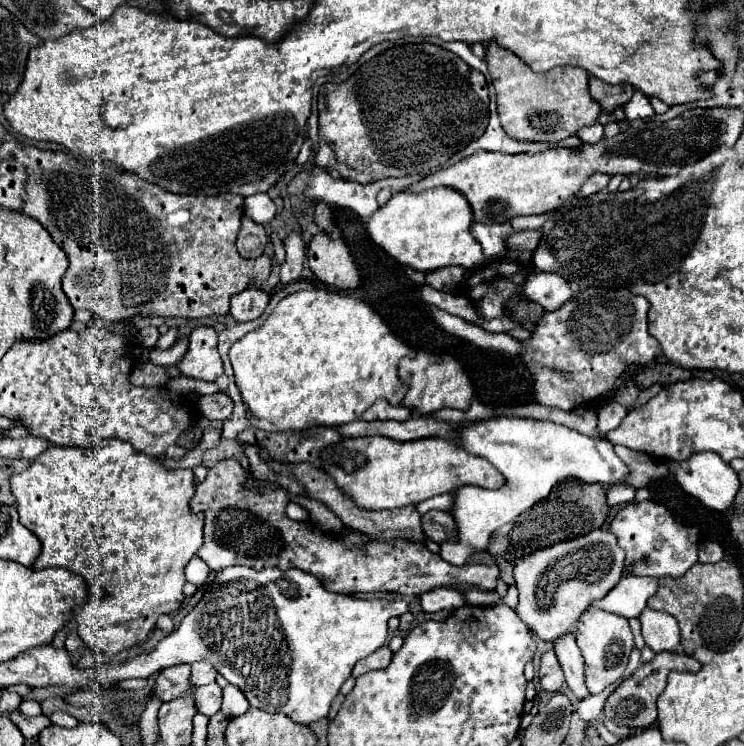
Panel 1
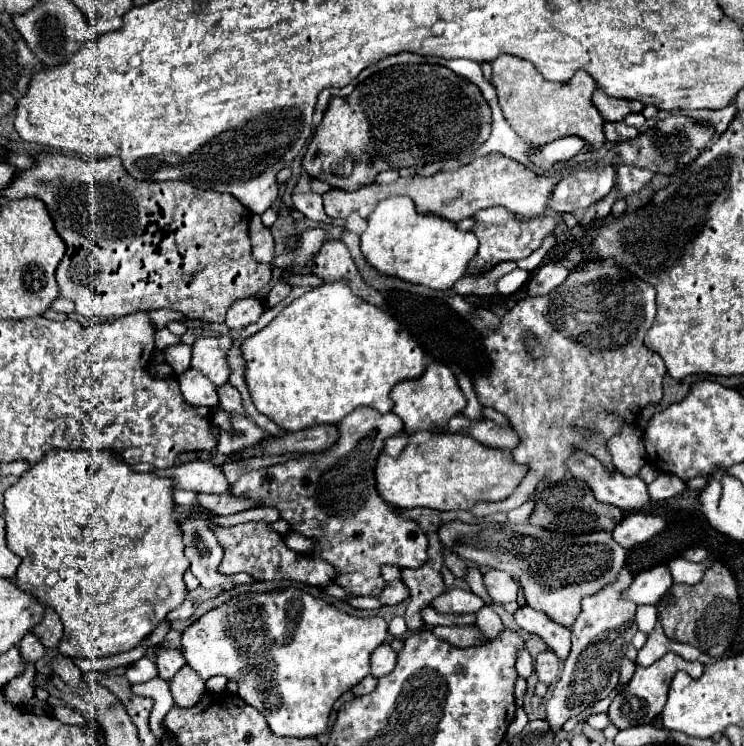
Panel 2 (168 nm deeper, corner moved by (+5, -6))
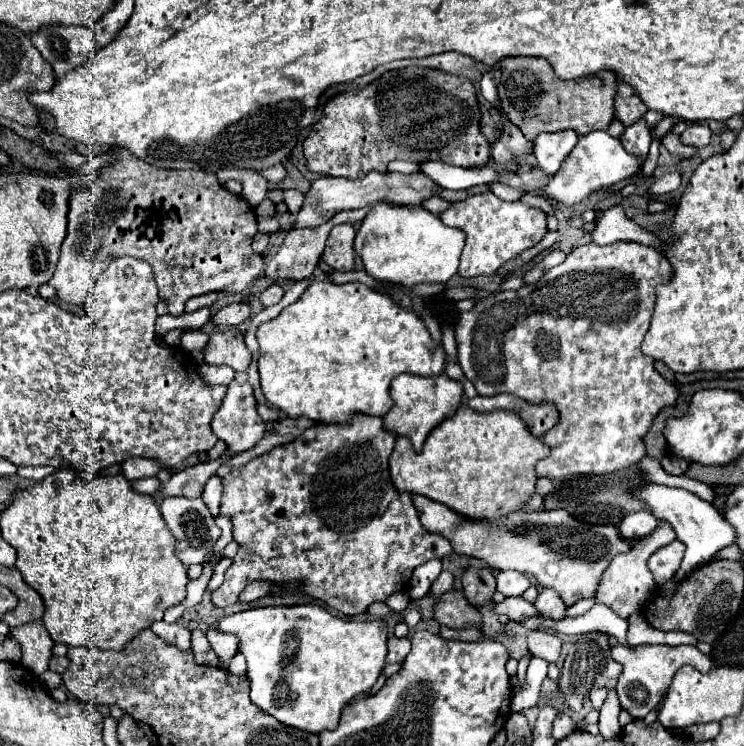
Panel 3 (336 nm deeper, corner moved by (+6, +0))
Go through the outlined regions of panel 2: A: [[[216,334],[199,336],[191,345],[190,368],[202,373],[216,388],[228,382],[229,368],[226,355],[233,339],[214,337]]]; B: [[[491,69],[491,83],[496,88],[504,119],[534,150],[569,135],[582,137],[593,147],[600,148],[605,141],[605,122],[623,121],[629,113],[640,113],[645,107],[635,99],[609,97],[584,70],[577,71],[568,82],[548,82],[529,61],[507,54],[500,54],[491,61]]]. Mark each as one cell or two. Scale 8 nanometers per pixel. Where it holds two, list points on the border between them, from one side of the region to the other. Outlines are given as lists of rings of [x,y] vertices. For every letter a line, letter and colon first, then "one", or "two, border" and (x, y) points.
A: one
B: two, border (597, 88), (591, 95), (591, 103), (604, 122)

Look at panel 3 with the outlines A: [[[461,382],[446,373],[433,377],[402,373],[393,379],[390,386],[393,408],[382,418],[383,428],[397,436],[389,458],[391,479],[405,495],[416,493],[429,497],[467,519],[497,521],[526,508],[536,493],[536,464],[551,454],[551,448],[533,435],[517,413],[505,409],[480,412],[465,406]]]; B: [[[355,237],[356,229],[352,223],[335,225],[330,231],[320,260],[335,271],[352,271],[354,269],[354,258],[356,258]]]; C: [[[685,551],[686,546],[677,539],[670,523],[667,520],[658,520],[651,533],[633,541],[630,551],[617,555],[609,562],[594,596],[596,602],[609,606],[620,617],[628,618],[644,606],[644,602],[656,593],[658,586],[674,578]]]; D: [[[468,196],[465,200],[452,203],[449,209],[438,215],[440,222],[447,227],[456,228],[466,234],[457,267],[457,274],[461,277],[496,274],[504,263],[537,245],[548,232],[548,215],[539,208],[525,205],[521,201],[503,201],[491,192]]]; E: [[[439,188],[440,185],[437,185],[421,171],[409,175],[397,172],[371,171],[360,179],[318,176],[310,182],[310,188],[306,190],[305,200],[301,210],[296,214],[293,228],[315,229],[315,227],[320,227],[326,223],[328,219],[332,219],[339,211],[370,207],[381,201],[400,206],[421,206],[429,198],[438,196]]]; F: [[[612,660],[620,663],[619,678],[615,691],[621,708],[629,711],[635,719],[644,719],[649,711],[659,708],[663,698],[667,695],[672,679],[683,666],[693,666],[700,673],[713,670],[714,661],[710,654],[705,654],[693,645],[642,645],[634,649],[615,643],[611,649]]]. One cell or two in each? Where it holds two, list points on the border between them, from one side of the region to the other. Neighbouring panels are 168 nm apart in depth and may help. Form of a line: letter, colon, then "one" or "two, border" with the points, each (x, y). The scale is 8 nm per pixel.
A: two, border (463, 403), (451, 414), (443, 418), (428, 433), (418, 452), (404, 437), (397, 437)
B: one
C: two, border (676, 539), (666, 542), (657, 548), (647, 559), (648, 569), (657, 586)
D: one
E: one
F: one

